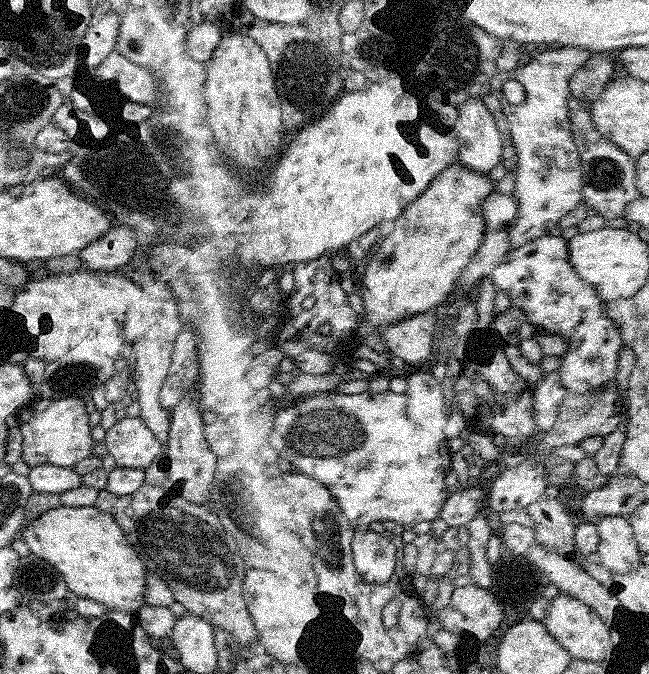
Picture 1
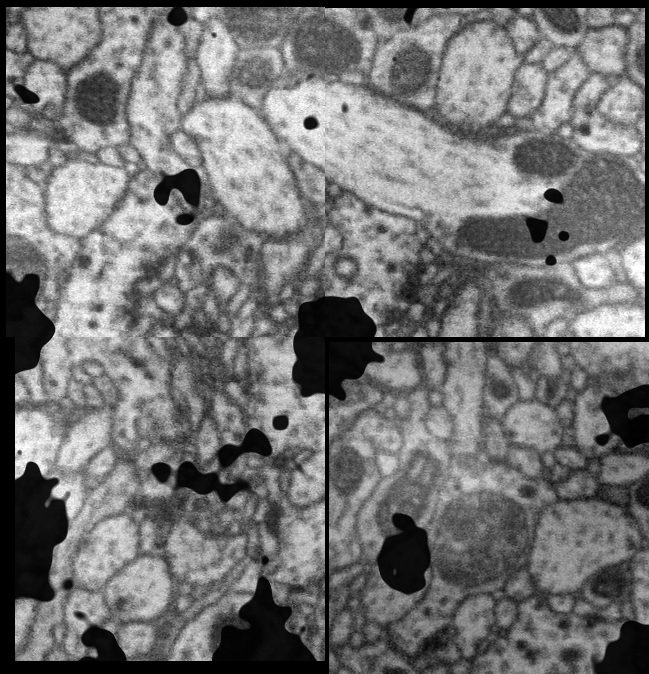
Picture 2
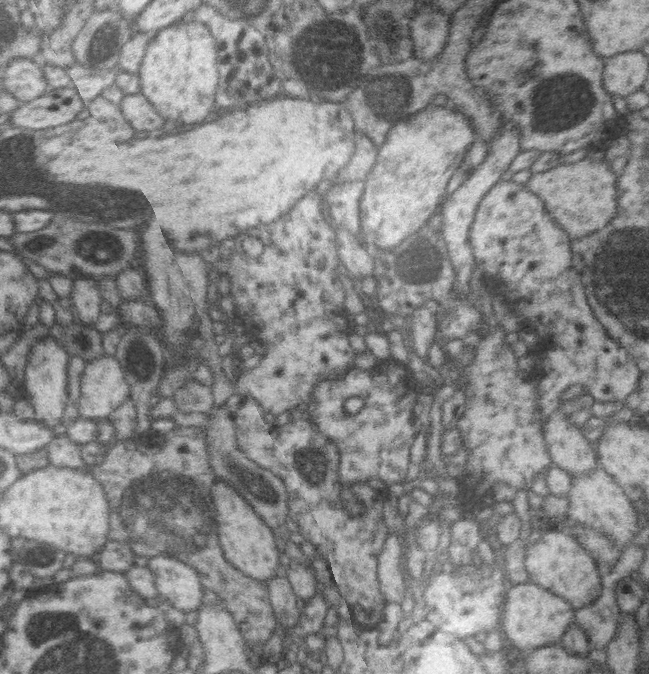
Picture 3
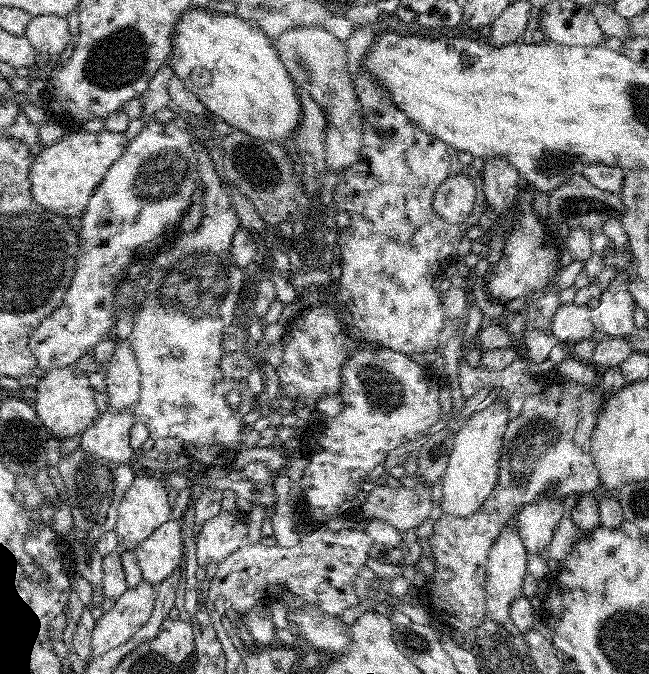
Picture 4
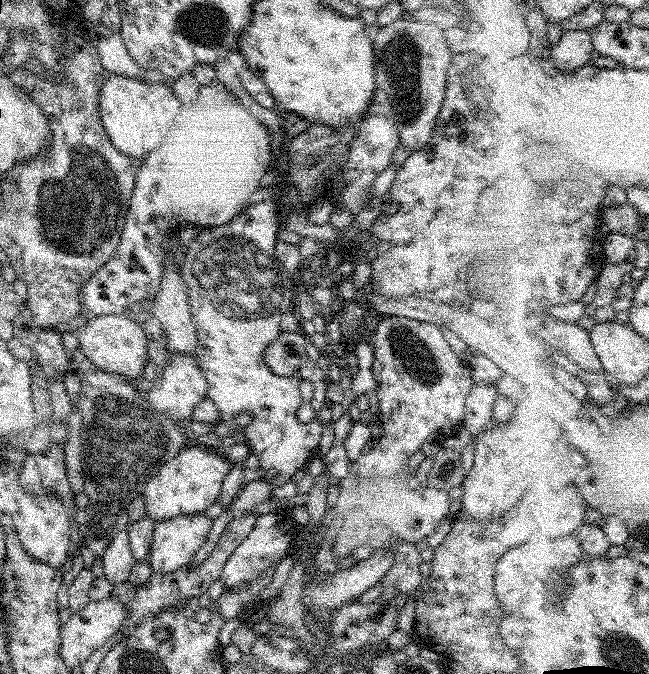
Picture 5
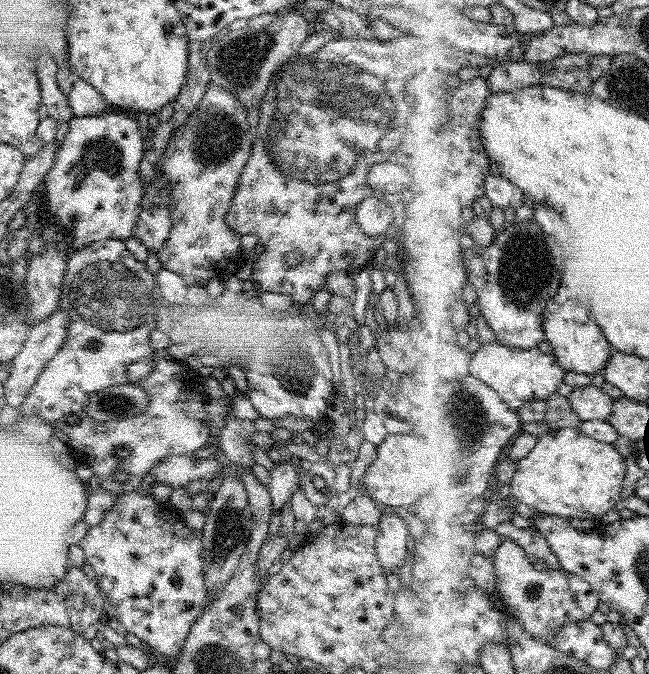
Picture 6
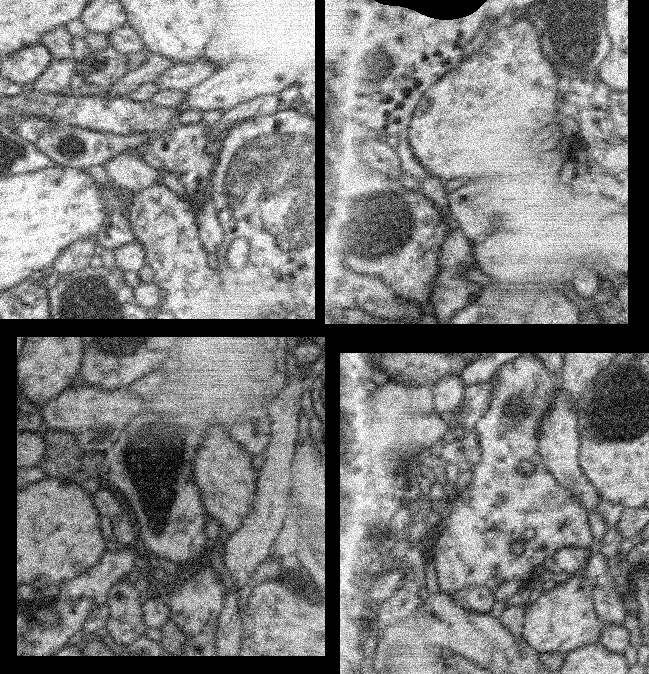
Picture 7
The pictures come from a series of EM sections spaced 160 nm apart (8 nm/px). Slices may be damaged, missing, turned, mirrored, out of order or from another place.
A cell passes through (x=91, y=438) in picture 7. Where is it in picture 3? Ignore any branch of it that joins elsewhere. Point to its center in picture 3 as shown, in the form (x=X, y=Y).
(x=104, y=384)

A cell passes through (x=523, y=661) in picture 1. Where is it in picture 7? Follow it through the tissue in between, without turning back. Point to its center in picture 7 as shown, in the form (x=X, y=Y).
(x=591, y=673)

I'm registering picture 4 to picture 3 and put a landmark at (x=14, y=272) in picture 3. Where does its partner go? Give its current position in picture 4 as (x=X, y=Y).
(x=646, y=235)

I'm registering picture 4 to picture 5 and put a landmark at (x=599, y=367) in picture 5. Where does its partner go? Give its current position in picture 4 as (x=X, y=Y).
(x=592, y=323)

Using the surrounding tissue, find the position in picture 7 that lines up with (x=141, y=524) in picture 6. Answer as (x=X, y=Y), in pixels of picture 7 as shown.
(x=485, y=654)

